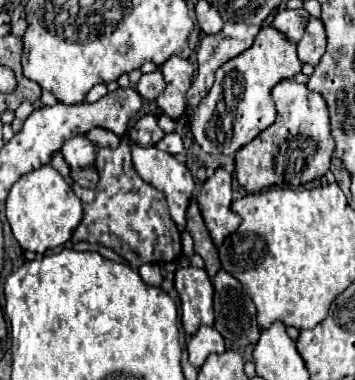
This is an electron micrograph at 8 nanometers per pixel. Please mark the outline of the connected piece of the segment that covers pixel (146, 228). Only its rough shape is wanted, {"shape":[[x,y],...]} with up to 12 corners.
{"shape":[[130,140],[98,148],[72,242],[134,270],[180,258],[166,196],[132,166]]}

